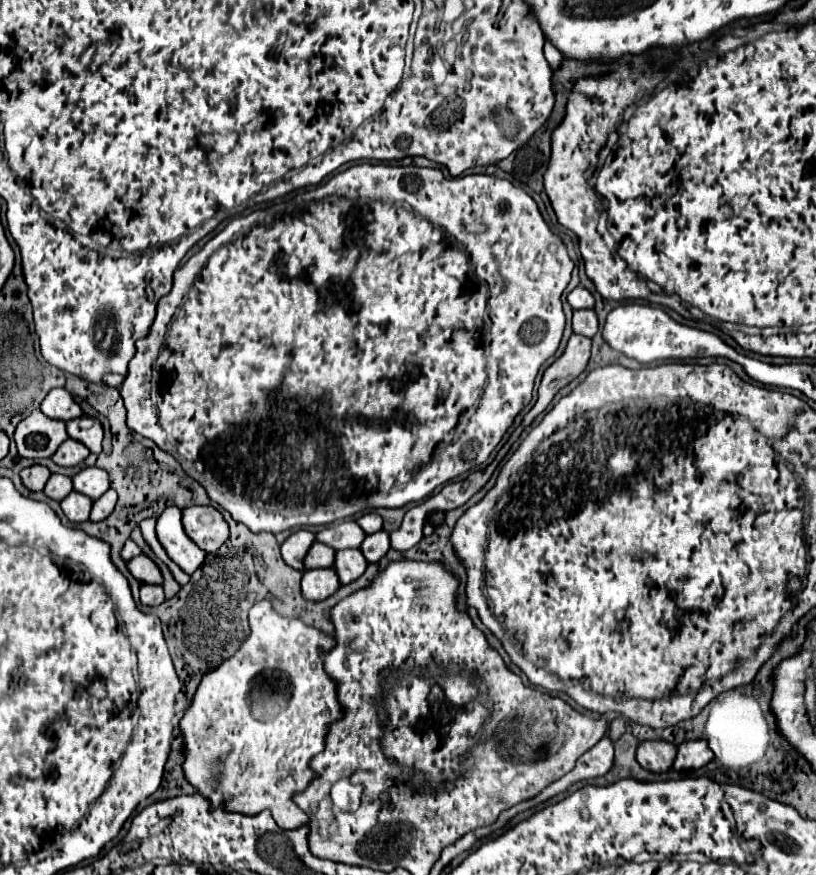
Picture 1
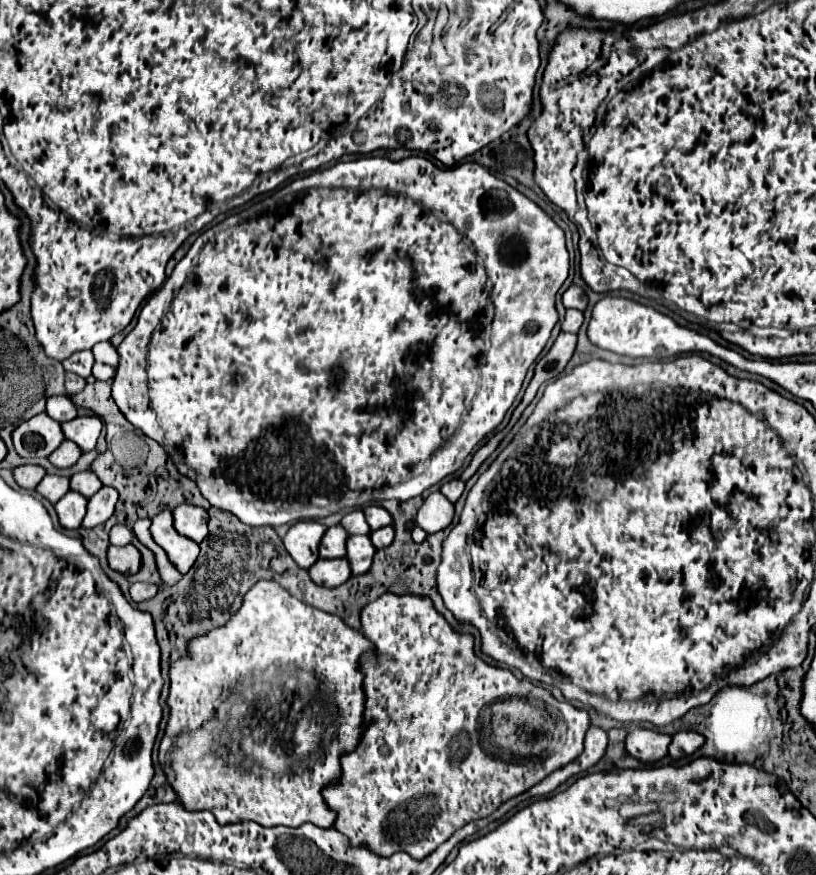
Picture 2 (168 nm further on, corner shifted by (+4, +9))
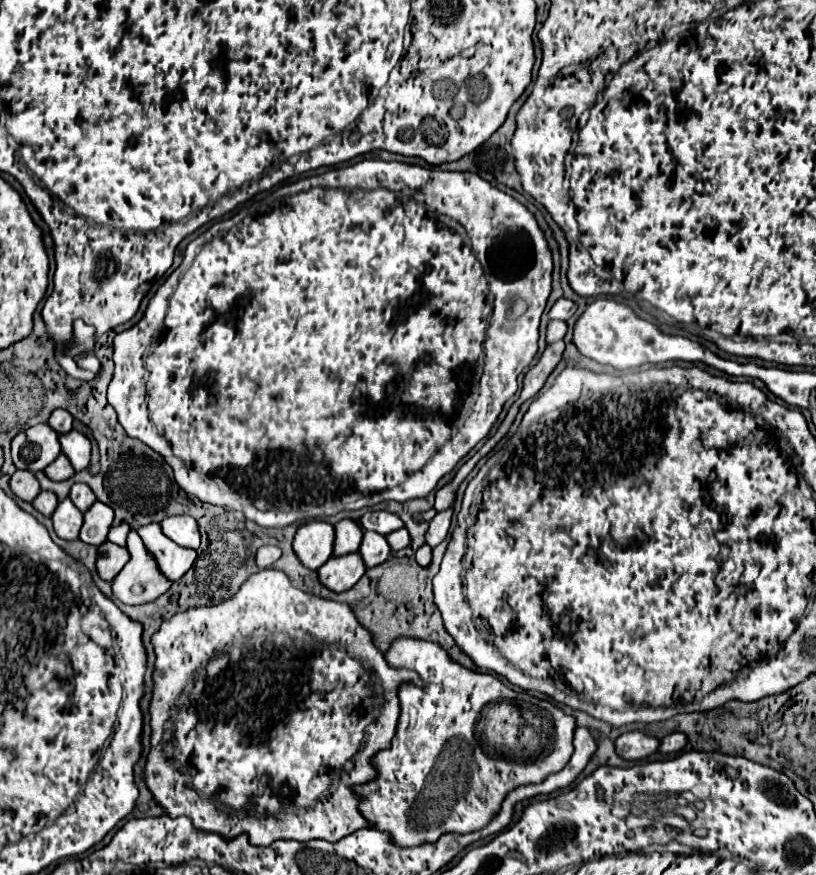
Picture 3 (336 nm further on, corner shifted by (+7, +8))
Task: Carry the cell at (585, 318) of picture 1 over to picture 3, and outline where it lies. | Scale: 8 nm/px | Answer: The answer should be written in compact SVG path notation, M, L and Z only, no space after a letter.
M550 321L546 327L546 343L560 341L566 335L566 323L564 321Z

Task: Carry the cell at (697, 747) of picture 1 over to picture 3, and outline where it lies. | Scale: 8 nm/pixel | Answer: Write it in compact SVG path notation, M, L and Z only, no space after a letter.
M670 733L660 741L660 753L678 753L686 747L686 735L684 733Z

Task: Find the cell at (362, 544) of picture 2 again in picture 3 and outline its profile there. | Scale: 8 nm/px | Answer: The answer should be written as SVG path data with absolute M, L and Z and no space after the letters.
M366 531L364 543L360 545L360 555L362 555L366 567L376 567L376 565L384 563L390 557L390 553L392 553L392 549L384 535Z

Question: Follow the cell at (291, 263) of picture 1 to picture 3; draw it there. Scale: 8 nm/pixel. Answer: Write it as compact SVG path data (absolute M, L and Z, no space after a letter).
M382 159L332 169L324 175L286 183L254 199L250 207L216 221L186 247L180 267L150 299L144 317L134 327L116 333L116 367L108 387L108 403L118 413L126 435L156 449L174 469L176 483L188 495L244 511L260 527L286 527L306 517L330 517L344 509L372 507L390 499L426 497L490 433L504 403L516 393L518 375L538 351L538 325L552 289L552 269L552 255L534 215L476 173L386 163Z

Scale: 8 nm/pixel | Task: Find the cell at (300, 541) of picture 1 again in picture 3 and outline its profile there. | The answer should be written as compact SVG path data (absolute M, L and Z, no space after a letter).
M310 521L298 527L294 551L308 569L322 567L332 557L334 527L326 521Z

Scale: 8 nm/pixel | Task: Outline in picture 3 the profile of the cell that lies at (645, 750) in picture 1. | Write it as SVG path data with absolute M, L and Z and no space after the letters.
M628 731L628 733L622 733L616 741L616 753L622 757L622 759L628 759L628 761L638 761L638 759L646 759L650 755L654 755L660 747L658 739L650 737L650 735L644 735L642 731Z

